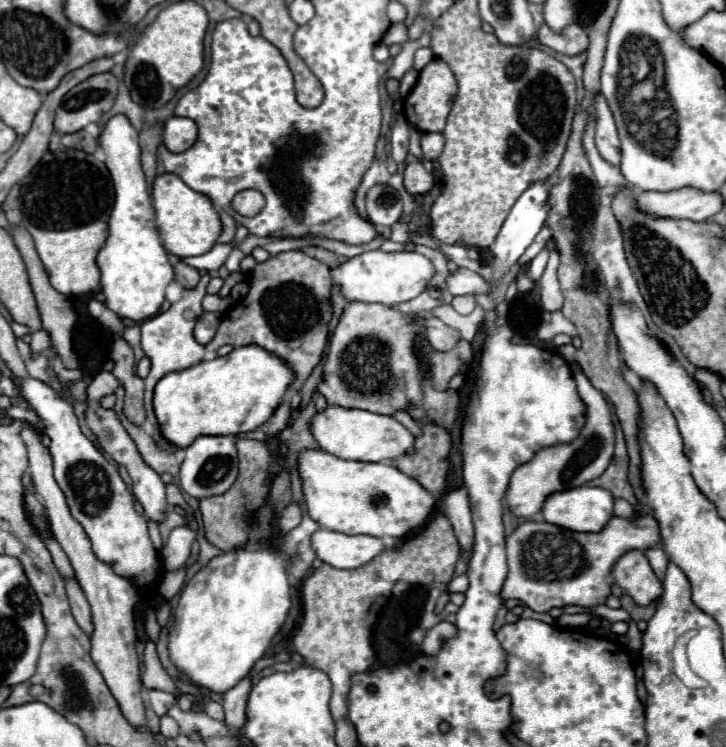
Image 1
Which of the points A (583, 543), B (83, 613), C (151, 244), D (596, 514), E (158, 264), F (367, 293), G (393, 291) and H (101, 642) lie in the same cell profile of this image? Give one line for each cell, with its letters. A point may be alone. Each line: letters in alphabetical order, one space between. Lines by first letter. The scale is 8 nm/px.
A
B
C E
D
F G
H

